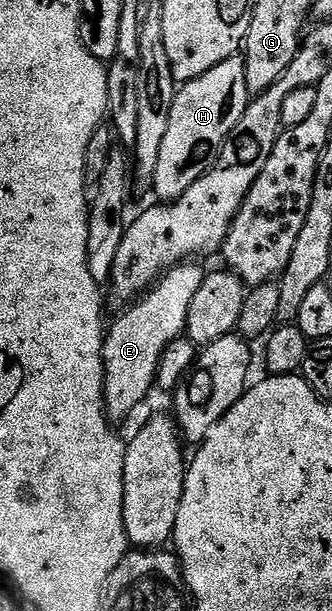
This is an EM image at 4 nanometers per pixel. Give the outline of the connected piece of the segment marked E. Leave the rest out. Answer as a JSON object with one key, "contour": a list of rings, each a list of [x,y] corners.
{"contour":[[[186,261],[178,263],[176,267],[166,271],[144,295],[136,301],[128,304],[125,311],[117,320],[108,324],[105,333],[105,344],[101,350],[103,357],[103,369],[105,370],[105,413],[110,420],[125,419],[145,398],[149,390],[154,390],[157,382],[157,369],[167,345],[171,341],[182,338],[185,335],[187,325],[187,313],[191,313],[191,301],[195,301],[195,293],[199,293],[199,285],[203,285],[207,271],[200,267],[200,262]]]}

